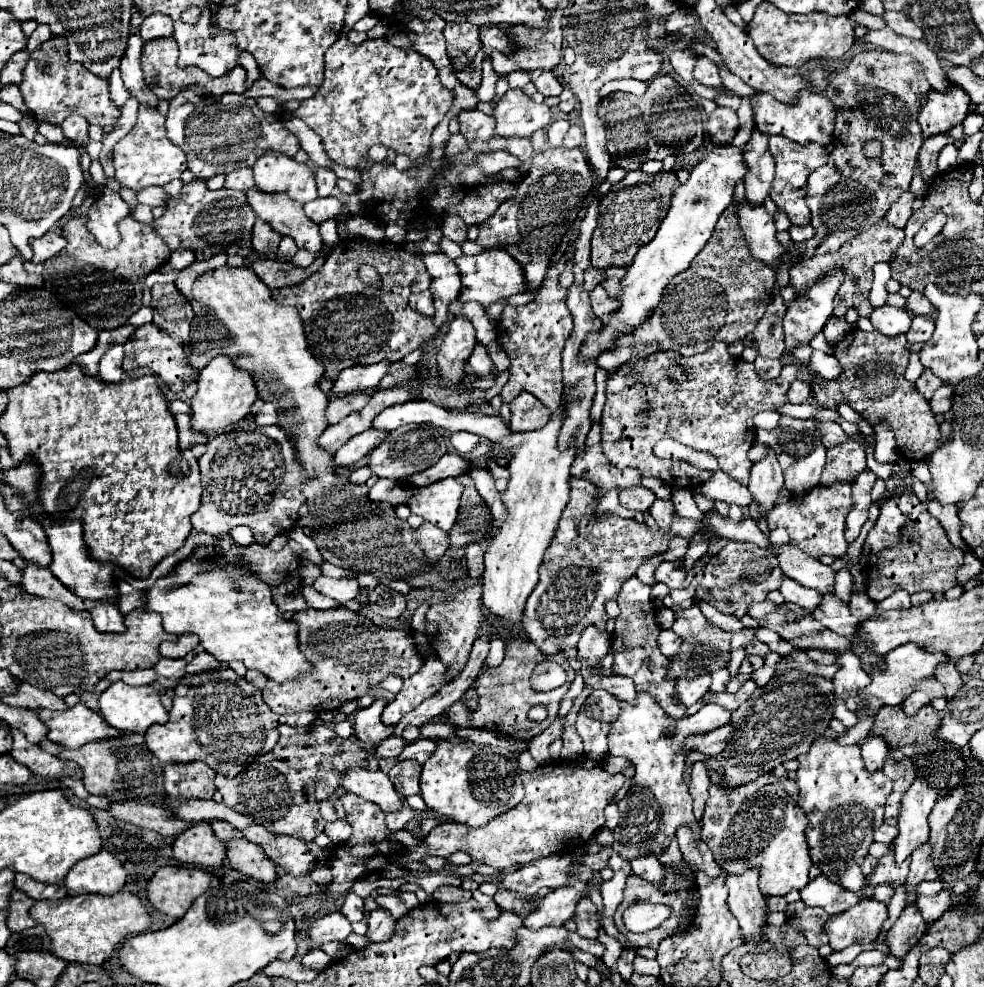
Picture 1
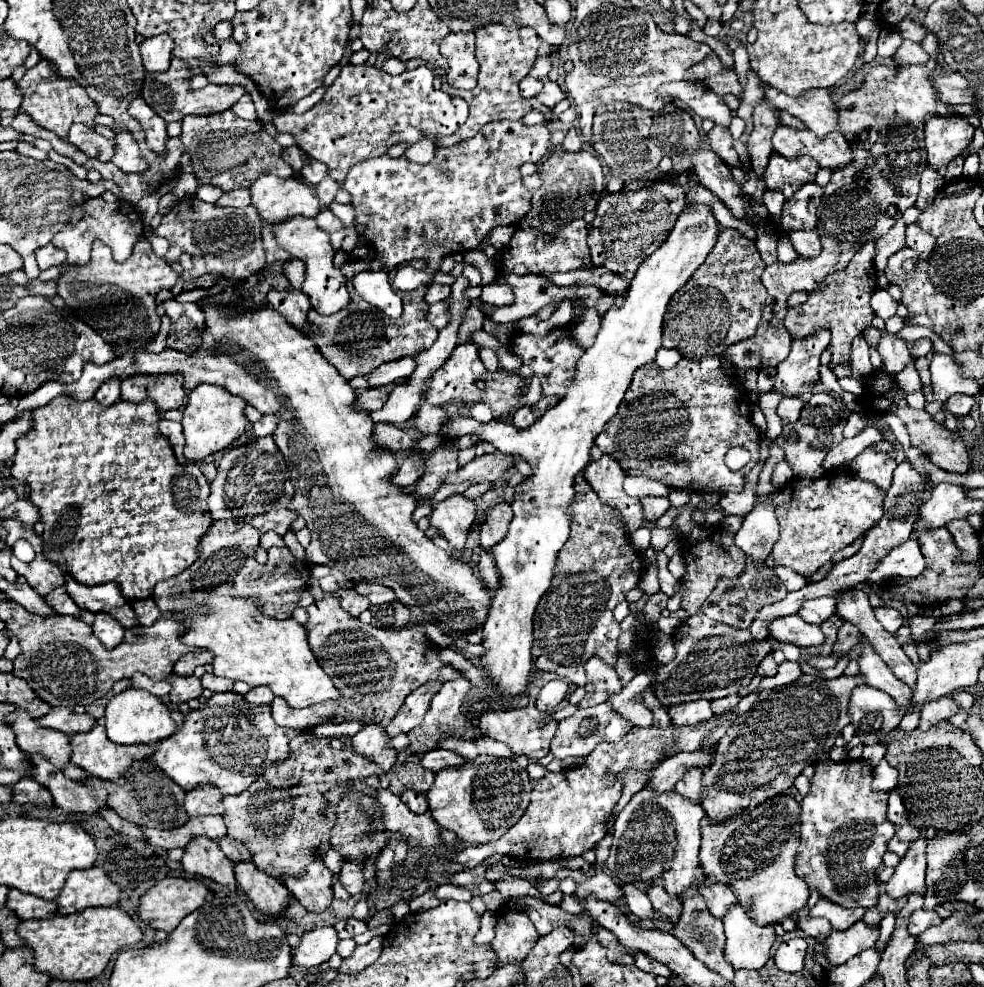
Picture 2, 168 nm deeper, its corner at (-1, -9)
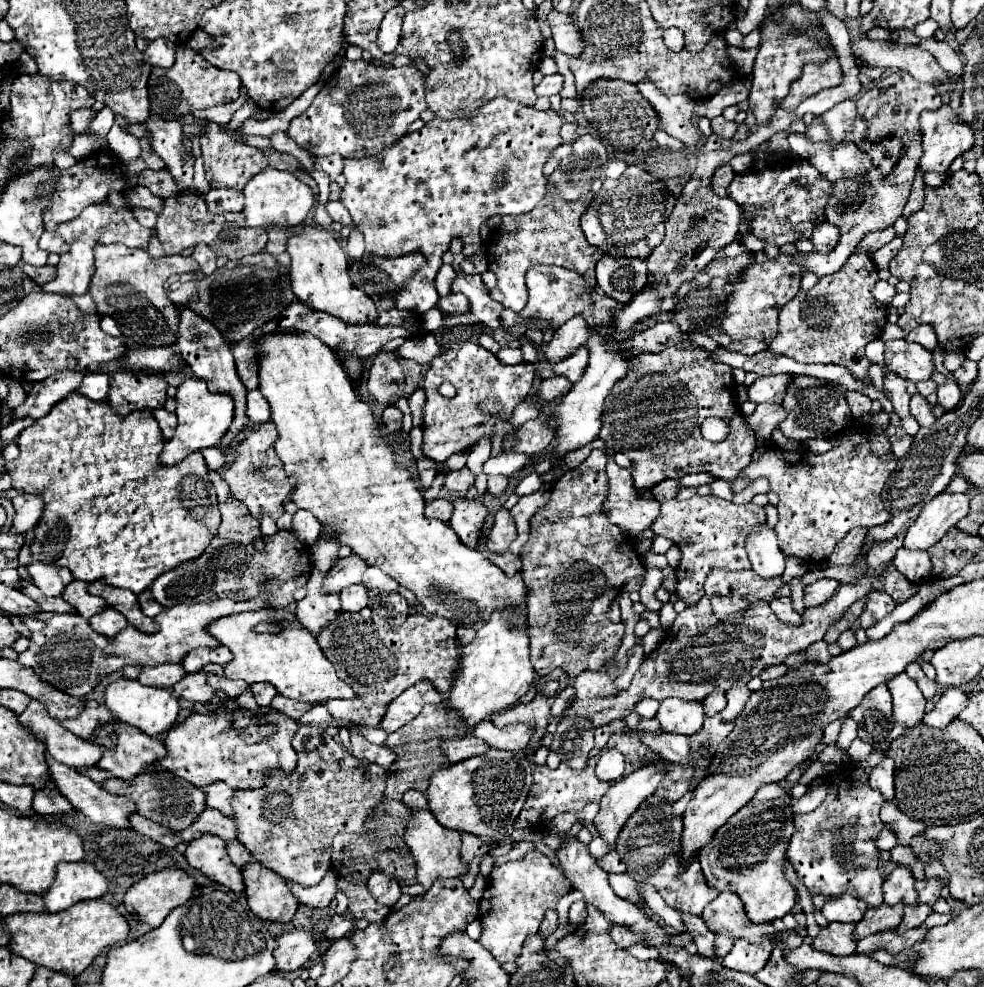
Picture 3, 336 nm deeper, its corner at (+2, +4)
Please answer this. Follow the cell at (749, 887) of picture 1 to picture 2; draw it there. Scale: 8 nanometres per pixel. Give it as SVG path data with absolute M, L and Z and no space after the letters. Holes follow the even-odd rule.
M733 905L723 919L725 925L725 959L735 969L761 969L767 959L771 945L775 941L773 925L757 925L751 915L751 907Z

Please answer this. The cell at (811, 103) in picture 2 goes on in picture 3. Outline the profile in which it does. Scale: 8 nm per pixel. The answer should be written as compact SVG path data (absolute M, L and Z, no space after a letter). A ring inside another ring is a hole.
M854 100L840 102L838 106L834 106L832 110L822 114L822 120L826 122L826 128L830 130L832 140L836 144L850 138L850 132L854 128L854 118L856 118L856 102Z

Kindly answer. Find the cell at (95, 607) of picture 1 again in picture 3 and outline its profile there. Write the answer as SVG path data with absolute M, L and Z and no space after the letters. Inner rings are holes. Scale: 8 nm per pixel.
M106 608L102 614L94 614L90 618L90 626L92 630L96 630L98 634L104 634L106 638L114 638L118 632L122 632L128 626L128 622L114 608Z

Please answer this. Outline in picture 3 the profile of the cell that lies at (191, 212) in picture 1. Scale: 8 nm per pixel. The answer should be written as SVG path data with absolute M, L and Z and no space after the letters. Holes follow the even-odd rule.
M178 194L174 198L164 200L164 210L156 222L156 234L166 254L180 254L184 248L192 248L198 242L204 242L218 256L228 256L230 260L240 260L248 254L262 252L268 240L266 230L250 230L242 214L226 212L220 216L212 216L206 210L202 196L196 196L196 194Z

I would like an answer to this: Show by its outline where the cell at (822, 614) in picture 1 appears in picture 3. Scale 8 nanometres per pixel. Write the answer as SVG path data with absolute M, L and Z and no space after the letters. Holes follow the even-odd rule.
M902 672L888 682L888 690L894 698L894 722L904 730L918 726L926 714L926 698L922 696L914 680L910 680L908 674Z

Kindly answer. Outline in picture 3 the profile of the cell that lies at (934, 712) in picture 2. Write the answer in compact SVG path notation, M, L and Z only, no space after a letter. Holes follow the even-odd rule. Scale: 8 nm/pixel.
M956 686L946 688L942 698L936 702L936 708L926 714L924 724L932 728L946 728L954 718L958 718L958 714L966 706L968 706L968 696L960 688Z

